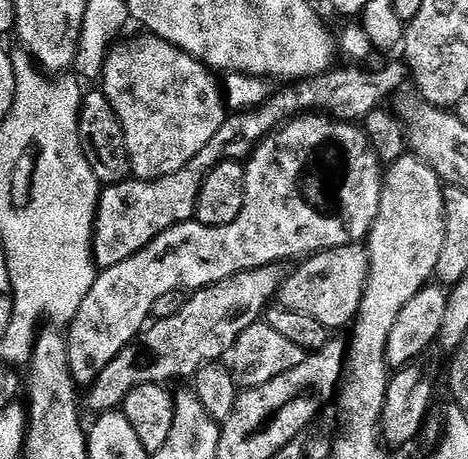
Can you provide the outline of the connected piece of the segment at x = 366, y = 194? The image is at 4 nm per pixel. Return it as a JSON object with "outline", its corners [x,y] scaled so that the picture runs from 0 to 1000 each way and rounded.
{"outline":[[[699,255],[628,259],[573,294],[536,336],[524,364],[524,447],[515,455],[515,473],[506,473],[498,490],[434,495],[415,481],[389,486],[344,508],[344,516],[301,542],[301,551],[239,582],[218,584],[205,597],[199,630],[190,630],[190,647],[173,656],[165,691],[139,721],[147,804],[162,837],[179,847],[203,837],[229,797],[263,763],[282,754],[295,730],[299,736],[325,693],[331,658],[380,625],[402,625],[402,636],[415,638],[427,625],[453,625],[464,612],[481,612],[481,603],[498,603],[558,577],[596,577],[603,564],[639,569],[684,547],[782,523],[806,468],[818,410],[814,355],[784,316],[788,320],[786,301],[759,268],[726,268]]]}

